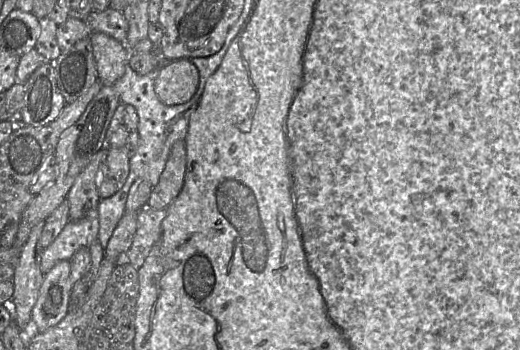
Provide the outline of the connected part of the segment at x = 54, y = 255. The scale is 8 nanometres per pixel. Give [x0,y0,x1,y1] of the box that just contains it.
[41,209,99,273]

